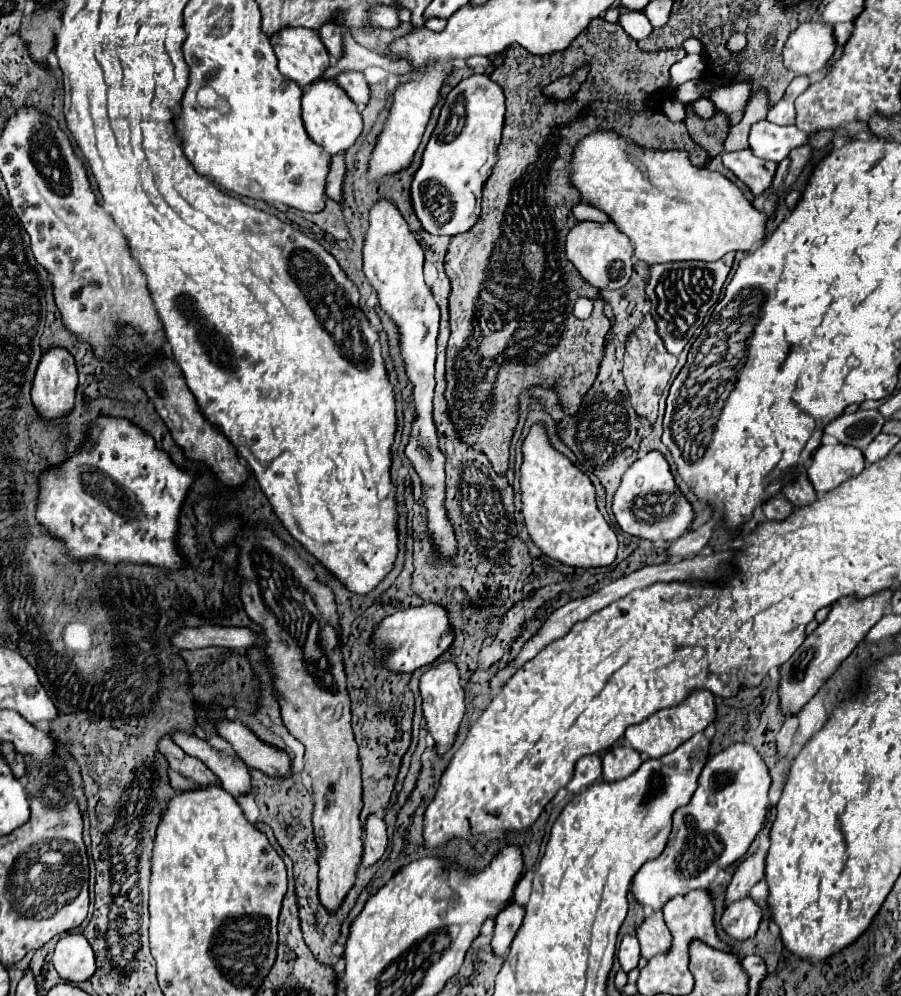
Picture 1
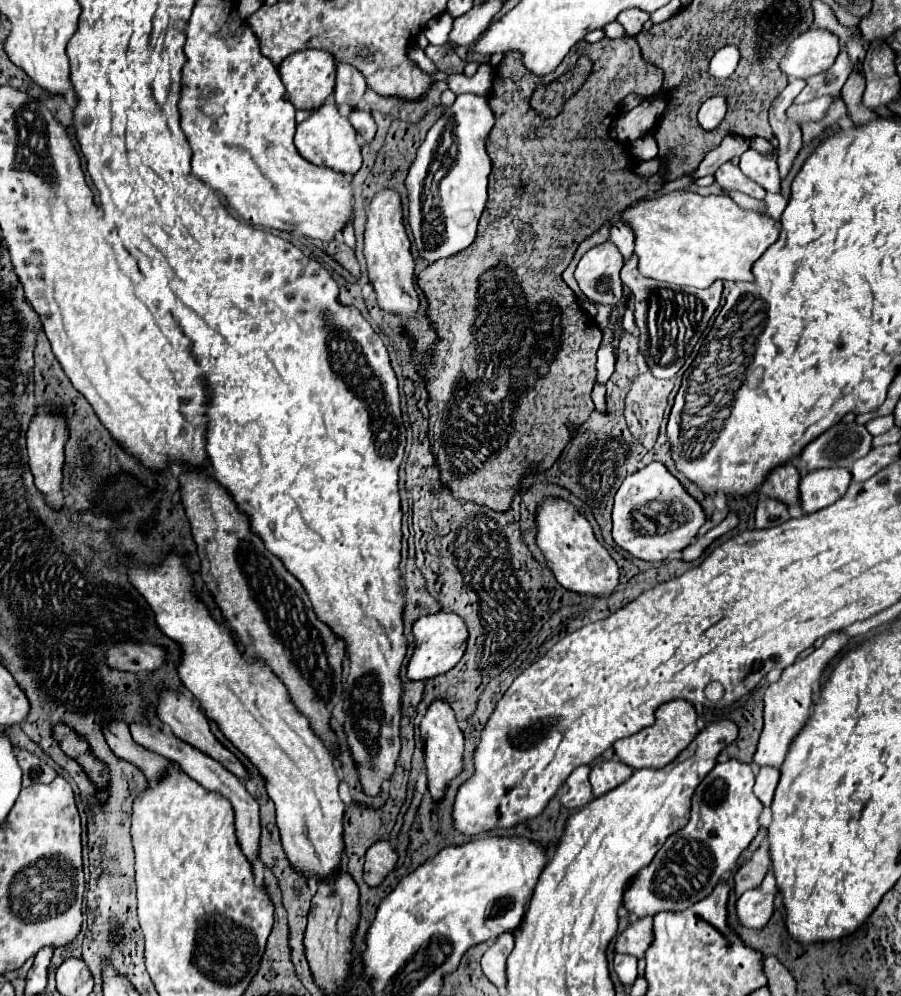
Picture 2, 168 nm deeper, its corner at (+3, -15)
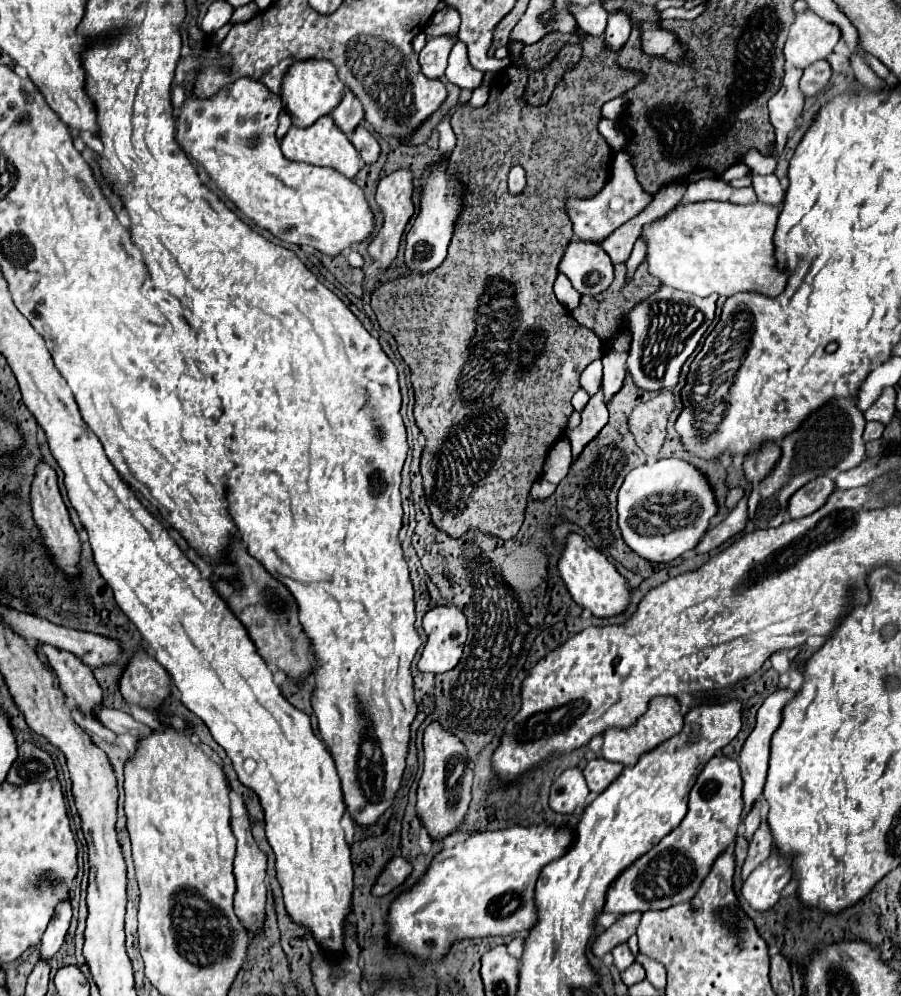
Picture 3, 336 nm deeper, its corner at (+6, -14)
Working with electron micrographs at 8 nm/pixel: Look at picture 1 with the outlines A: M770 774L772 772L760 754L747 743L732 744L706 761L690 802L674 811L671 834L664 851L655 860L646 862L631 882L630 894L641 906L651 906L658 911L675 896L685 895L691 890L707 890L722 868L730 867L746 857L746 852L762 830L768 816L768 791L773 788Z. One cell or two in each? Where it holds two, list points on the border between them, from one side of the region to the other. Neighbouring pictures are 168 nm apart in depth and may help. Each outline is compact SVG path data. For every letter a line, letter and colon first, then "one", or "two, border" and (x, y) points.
A: one

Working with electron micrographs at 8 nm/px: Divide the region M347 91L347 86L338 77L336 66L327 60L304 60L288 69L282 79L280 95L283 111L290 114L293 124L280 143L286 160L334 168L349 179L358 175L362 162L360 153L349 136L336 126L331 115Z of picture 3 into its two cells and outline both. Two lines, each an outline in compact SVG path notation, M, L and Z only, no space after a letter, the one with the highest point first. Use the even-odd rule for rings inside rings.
M310 59L298 62L282 79L281 102L283 111L290 114L291 122L297 128L309 128L319 118L331 115L347 93L347 86L340 80L336 66L327 60Z
M332 115L319 118L309 128L297 128L291 126L280 143L282 155L286 160L298 163L312 164L312 166L334 168L346 178L353 179L361 170L361 157L358 150L352 144L351 139L344 131L340 130L332 119Z

